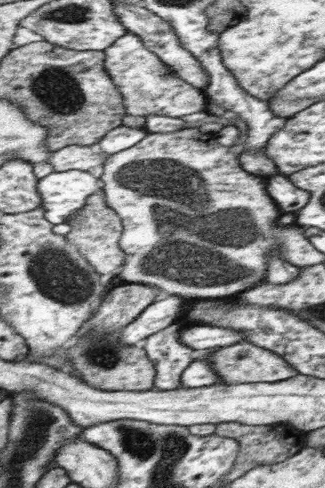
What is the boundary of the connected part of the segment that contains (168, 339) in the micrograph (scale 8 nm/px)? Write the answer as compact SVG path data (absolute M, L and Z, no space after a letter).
M175 322L167 329L149 336L143 342L147 344L146 352L157 365L155 385L161 391L178 391L181 388L182 374L196 357L195 350L181 340L181 333L189 325Z

